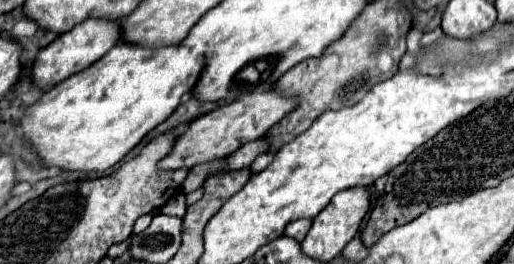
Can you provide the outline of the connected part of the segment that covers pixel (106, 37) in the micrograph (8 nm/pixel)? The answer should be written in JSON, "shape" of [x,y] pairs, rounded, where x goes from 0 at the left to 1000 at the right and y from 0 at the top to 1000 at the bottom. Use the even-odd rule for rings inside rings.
{"shape":[[[165,76],[158,91],[150,91],[142,114],[111,136],[91,182],[84,182],[68,235],[64,235],[64,265],[60,265],[60,303],[64,318],[72,318],[72,333],[88,341],[99,333],[115,311],[123,311],[126,295],[173,258],[173,242],[189,235],[204,197],[212,197],[212,182],[220,182],[228,159],[235,152],[235,114],[224,83],[212,76]]]}

